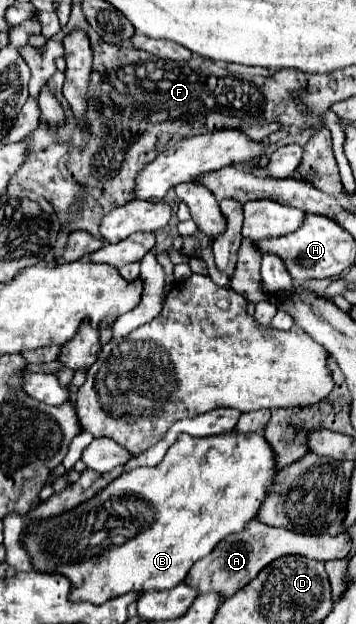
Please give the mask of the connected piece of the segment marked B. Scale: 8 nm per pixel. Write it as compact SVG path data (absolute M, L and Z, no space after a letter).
M236 429L228 431L226 435L210 435L210 437L192 437L192 435L180 435L180 439L168 449L166 457L156 465L156 467L136 467L130 473L124 473L120 477L116 477L106 489L102 489L98 495L94 495L90 501L78 505L76 509L60 515L60 517L52 517L52 519L44 519L40 523L34 523L30 527L26 527L22 531L22 545L24 549L30 553L36 571L46 571L46 573L62 573L70 579L72 583L72 593L70 599L72 601L90 601L90 603L104 603L112 597L130 593L130 591L150 591L150 589L172 589L178 583L182 583L190 571L190 567L206 557L222 539L226 539L226 535L238 533L242 529L246 529L246 523L254 521L258 515L258 507L262 505L262 499L266 499L266 491L270 489L270 483L274 481L274 475L278 473L276 467L276 453L270 447L270 443L266 441L266 437L262 433L250 433L250 435L242 435Z

